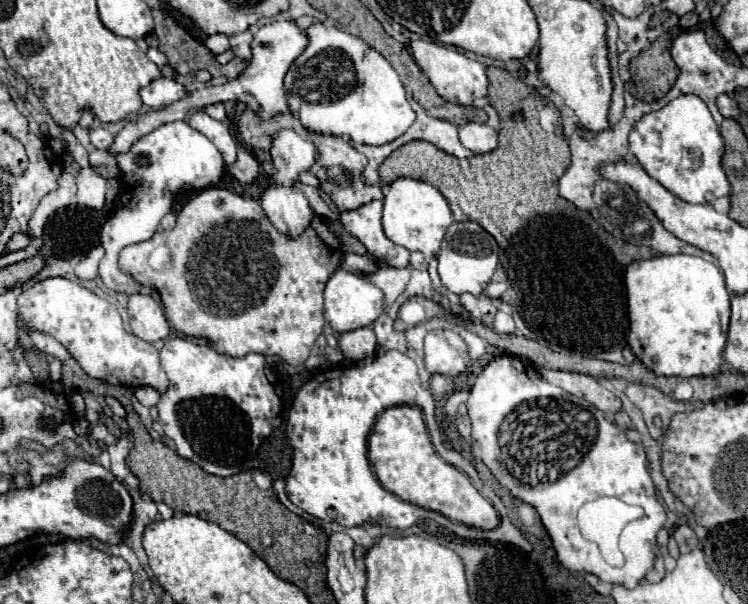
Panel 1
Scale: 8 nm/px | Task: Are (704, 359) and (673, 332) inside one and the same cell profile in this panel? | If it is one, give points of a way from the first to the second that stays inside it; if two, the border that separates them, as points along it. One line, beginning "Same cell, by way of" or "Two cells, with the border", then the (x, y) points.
Same cell, by way of (691, 350)

